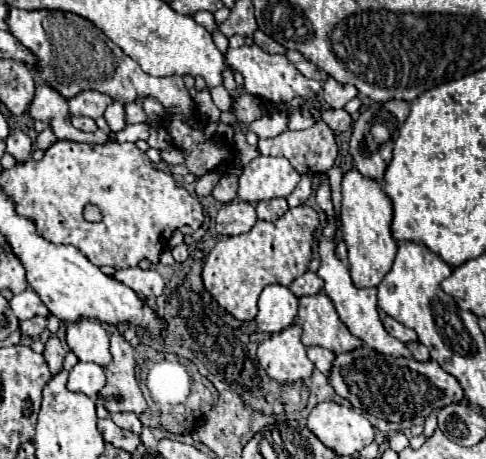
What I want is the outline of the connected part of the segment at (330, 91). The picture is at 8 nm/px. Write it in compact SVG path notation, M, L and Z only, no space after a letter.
M328 77L324 83L324 101L332 107L332 109L342 109L350 99L356 97L356 87L352 85L342 85L336 79Z

